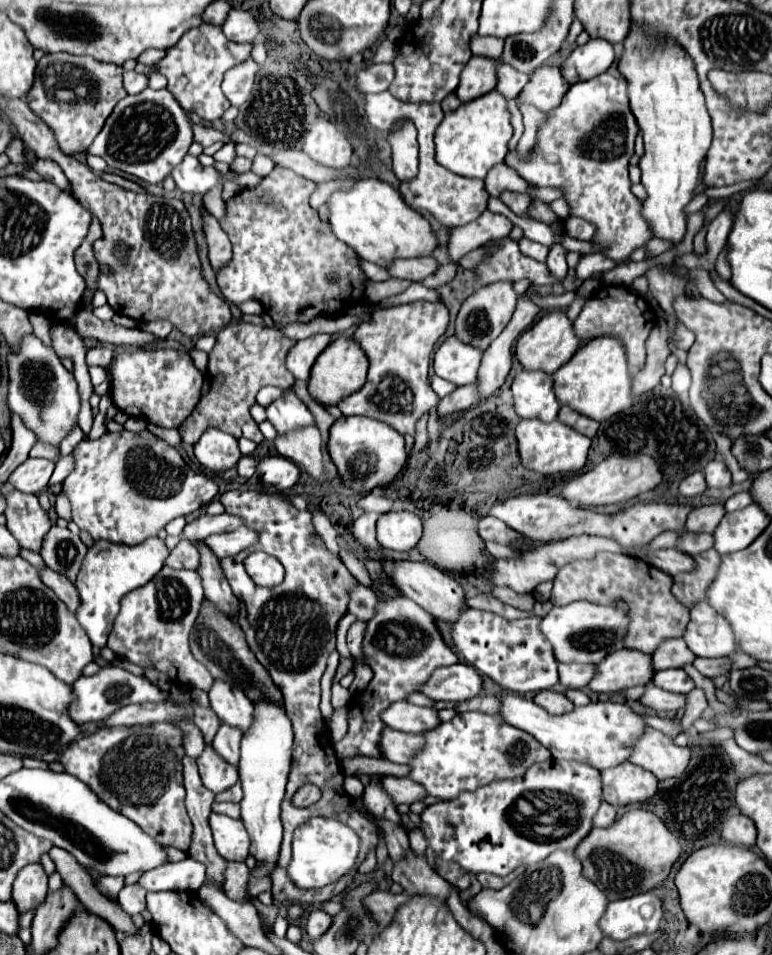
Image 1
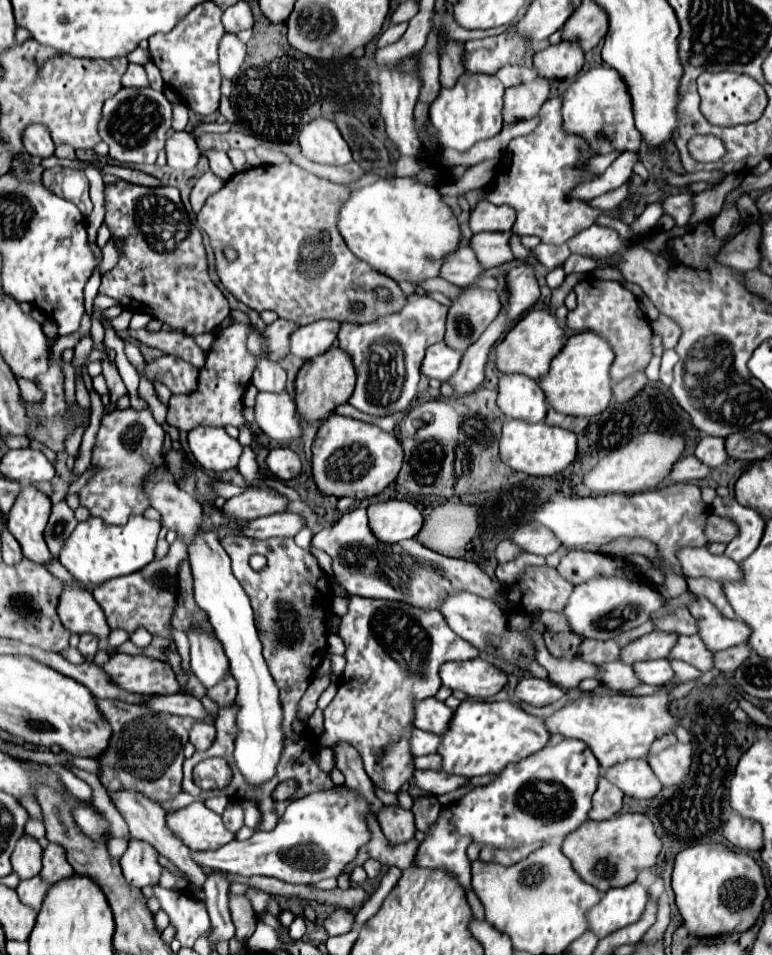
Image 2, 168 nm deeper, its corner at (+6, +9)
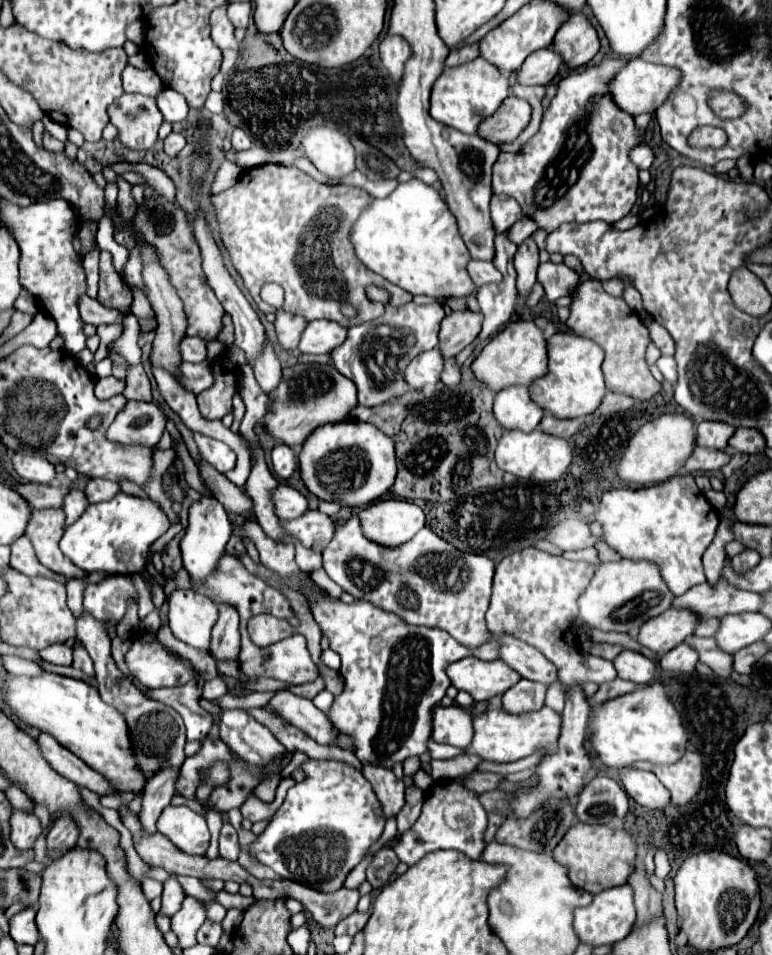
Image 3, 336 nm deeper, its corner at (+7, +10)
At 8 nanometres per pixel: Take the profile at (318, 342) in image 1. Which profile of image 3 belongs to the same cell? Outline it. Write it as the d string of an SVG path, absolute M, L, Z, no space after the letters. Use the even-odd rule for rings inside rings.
M311 321L299 341L299 351L309 353L309 355L323 355L331 353L335 347L343 343L347 337L347 329L343 329L335 321Z

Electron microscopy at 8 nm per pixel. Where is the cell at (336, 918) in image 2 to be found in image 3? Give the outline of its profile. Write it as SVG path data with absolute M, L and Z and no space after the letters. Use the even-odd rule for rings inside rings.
M355 911L355 913L351 913L349 917L345 917L343 921L337 923L335 935L343 935L343 933L355 935L355 933L359 933L359 931L363 929L363 925L367 923L367 919L369 919L369 913L359 913L359 911Z

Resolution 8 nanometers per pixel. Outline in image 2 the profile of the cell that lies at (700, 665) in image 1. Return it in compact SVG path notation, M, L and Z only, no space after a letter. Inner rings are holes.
M740 644L722 652L714 654L714 664L718 670L722 672L734 672L736 668L740 668L744 664L744 660L752 654L752 648L748 644Z

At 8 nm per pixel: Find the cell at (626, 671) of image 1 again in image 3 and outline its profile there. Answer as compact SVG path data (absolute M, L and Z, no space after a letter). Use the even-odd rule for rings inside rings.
M667 609L659 617L653 617L647 621L639 631L639 645L665 655L677 645L685 641L699 623L697 617L691 617L691 613L675 613L675 609Z

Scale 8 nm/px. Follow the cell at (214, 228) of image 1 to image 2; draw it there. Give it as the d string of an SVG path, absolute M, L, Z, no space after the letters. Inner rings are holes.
M208 170L198 182L196 186L192 188L192 194L190 194L190 202L192 202L192 208L194 210L200 210L206 202L206 198L214 192L218 192L220 188L224 186L224 180L220 176L216 176L212 170Z

